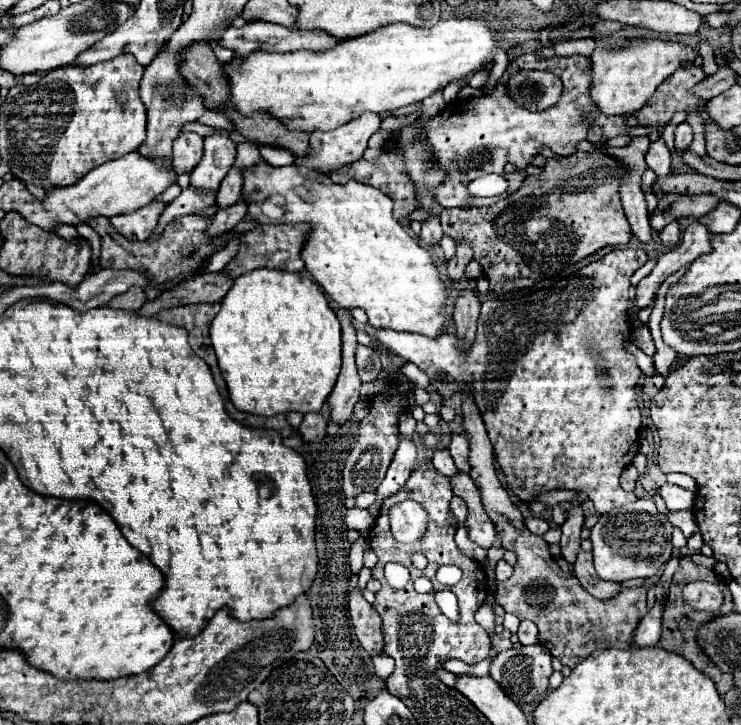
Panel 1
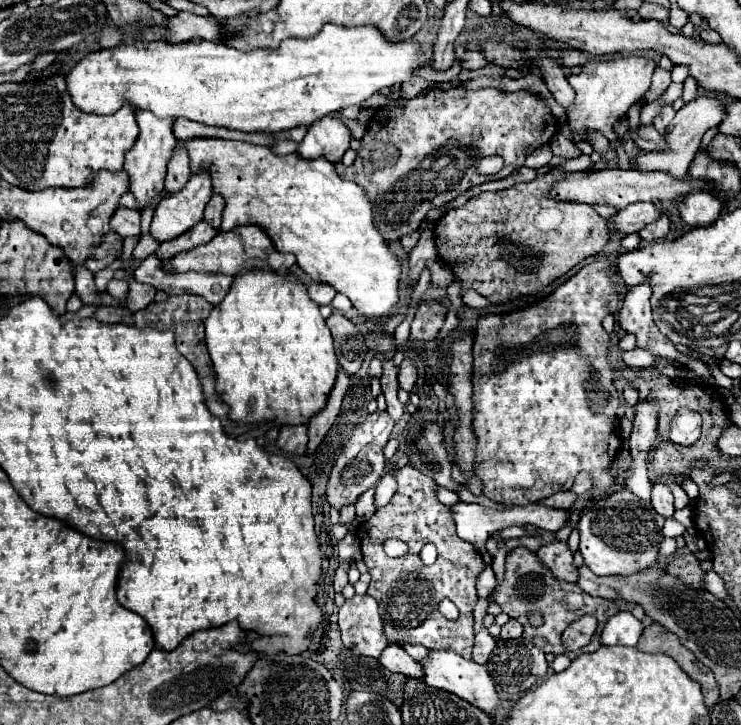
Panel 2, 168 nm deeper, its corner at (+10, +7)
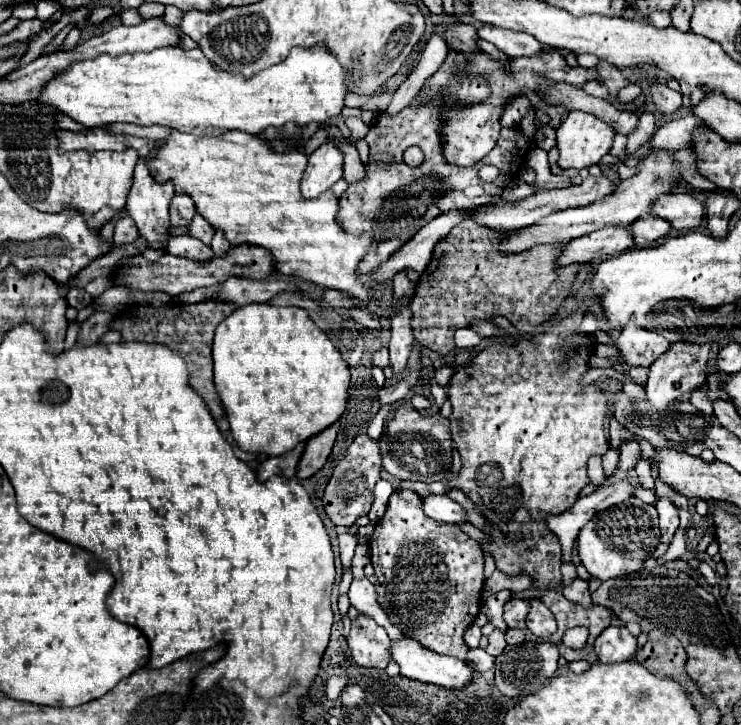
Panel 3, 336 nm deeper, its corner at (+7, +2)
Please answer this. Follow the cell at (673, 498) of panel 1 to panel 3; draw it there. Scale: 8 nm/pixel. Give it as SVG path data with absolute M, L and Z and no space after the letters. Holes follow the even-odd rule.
M659 498L655 504L657 512L659 512L659 528L663 534L663 542L671 542L677 526L679 526L679 508L669 500L669 498Z

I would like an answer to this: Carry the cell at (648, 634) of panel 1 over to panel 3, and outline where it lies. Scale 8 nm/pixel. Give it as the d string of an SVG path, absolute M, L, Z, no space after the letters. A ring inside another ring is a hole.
M609 626L595 640L599 662L623 662L637 650L637 638L625 626Z

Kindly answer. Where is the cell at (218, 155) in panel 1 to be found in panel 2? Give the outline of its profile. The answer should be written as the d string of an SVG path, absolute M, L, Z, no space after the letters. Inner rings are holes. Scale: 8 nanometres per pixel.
M206 173L190 175L188 185L168 199L162 199L154 211L154 219L150 225L150 235L164 243L192 229L202 221L204 207L212 197L212 183Z

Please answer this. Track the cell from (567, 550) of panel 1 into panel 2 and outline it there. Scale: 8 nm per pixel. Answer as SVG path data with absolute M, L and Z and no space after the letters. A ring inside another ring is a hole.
M552 541L552 545L544 545L536 551L538 559L552 571L558 581L576 583L578 581L578 567L574 565L572 551L562 541Z

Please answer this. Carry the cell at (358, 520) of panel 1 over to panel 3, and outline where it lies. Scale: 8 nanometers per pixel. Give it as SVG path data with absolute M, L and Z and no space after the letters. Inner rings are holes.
M339 534L339 550L341 550L341 562L343 568L351 566L351 558L353 558L353 550L357 546L357 538L351 534Z

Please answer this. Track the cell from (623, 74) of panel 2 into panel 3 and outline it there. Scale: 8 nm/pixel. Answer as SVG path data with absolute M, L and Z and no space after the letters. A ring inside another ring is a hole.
M571 110L557 128L557 148L561 168L587 168L597 164L613 144L615 130L593 114Z

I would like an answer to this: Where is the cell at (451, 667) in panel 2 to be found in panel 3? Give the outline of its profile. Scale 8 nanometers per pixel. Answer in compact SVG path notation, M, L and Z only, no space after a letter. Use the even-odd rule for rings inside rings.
M411 638L391 644L391 652L405 678L435 684L447 690L463 690L475 680L475 674L467 662L457 660L455 656L431 652Z

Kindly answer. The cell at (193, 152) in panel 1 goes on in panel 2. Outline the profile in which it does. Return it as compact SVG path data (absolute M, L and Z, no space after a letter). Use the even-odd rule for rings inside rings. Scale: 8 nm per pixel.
M176 147L168 165L168 175L166 175L166 195L174 195L184 189L186 181L190 177L190 161L188 153L182 147Z

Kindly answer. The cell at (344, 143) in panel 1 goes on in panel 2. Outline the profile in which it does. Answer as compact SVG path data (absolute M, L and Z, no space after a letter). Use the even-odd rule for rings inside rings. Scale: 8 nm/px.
M324 117L308 129L298 153L306 159L326 157L330 163L338 163L348 147L350 131L346 125L340 119Z

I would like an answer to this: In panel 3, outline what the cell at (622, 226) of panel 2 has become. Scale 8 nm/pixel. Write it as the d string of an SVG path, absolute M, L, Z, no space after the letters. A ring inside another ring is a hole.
M611 226L597 230L595 234L587 234L583 238L575 238L565 244L559 266L571 264L571 262L593 262L603 256L615 256L625 250L629 250L635 244L631 228L625 226Z

